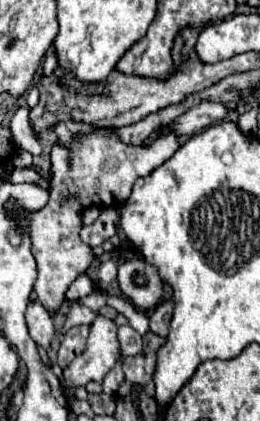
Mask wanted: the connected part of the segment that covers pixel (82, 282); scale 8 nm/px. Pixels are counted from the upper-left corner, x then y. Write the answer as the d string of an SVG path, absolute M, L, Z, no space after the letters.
M82 274L82 276L78 276L78 278L72 282L72 286L70 286L68 292L66 292L66 298L68 298L68 300L80 300L80 298L92 294L94 290L96 290L94 282L92 282L86 274Z

